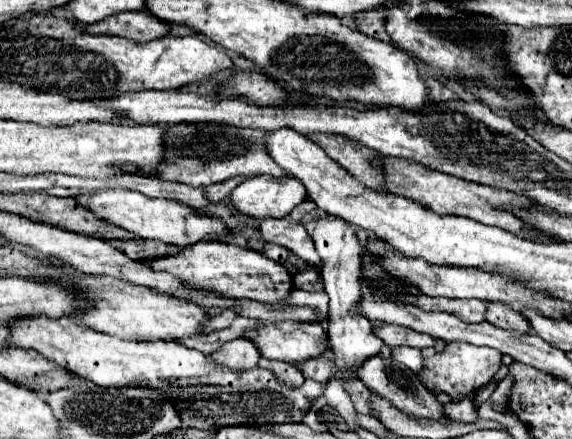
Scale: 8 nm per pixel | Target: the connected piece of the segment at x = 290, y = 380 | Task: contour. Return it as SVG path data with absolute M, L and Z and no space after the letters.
M259 359L259 367L263 369L269 369L275 379L281 383L281 385L287 385L287 387L301 387L305 377L299 373L297 367L289 365L289 363L281 363L281 361L273 361L273 359Z

